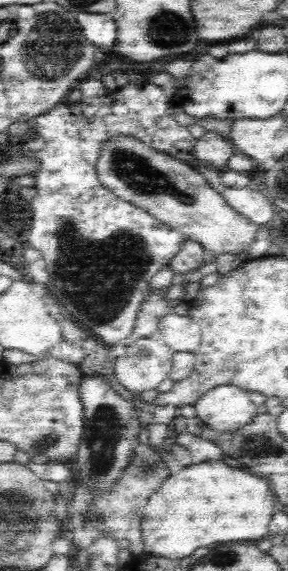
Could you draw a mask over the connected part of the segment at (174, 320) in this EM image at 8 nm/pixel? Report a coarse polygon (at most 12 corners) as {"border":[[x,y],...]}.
{"border":[[170,312],[156,337],[174,352],[196,352],[200,326]]}

